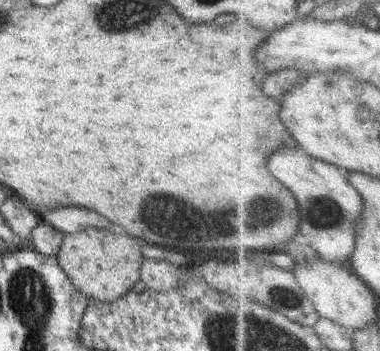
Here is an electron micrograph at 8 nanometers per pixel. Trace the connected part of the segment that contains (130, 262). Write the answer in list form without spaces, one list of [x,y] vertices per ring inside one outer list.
[[[121,227],[117,229],[117,233],[103,229],[83,229],[63,237],[57,261],[72,284],[89,299],[111,303],[132,290],[140,279],[143,260],[141,241],[127,235]]]

